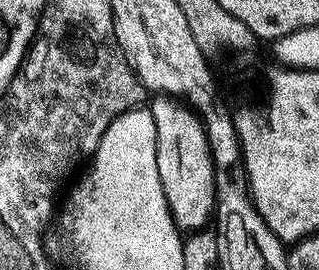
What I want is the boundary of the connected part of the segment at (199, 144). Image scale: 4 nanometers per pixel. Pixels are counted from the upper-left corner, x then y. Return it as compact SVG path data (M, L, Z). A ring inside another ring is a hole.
M157 98L154 101L151 111L157 131L159 182L163 182L163 194L167 194L167 206L182 233L192 234L208 229L217 211L217 167L213 164L213 146L209 143L206 125L192 108L176 99Z

